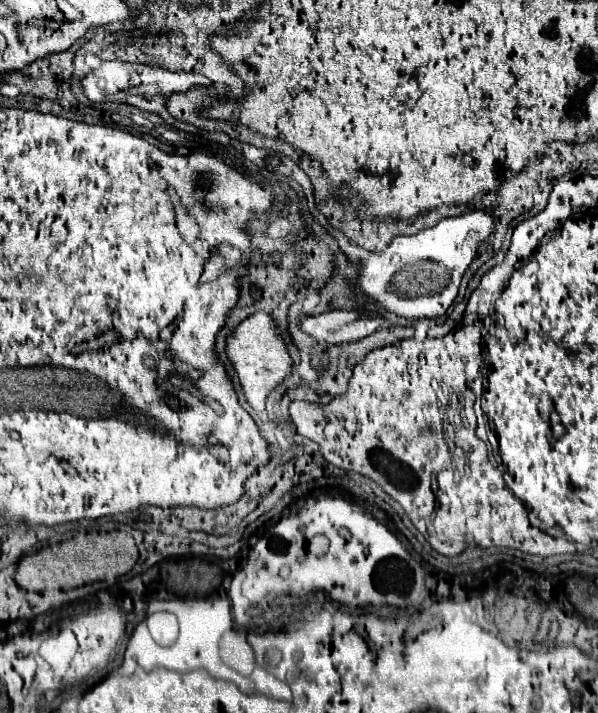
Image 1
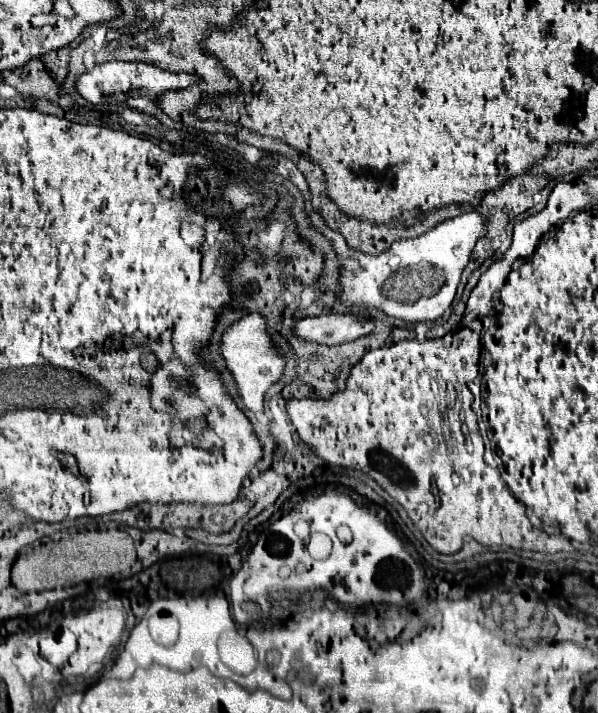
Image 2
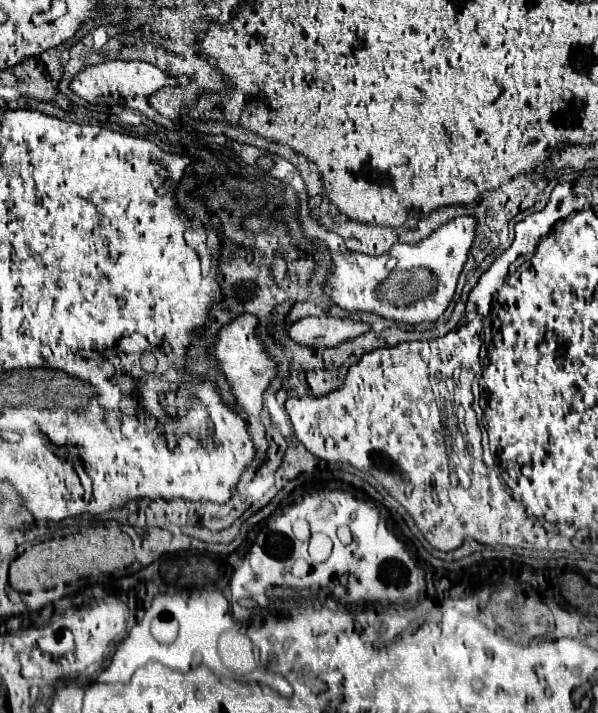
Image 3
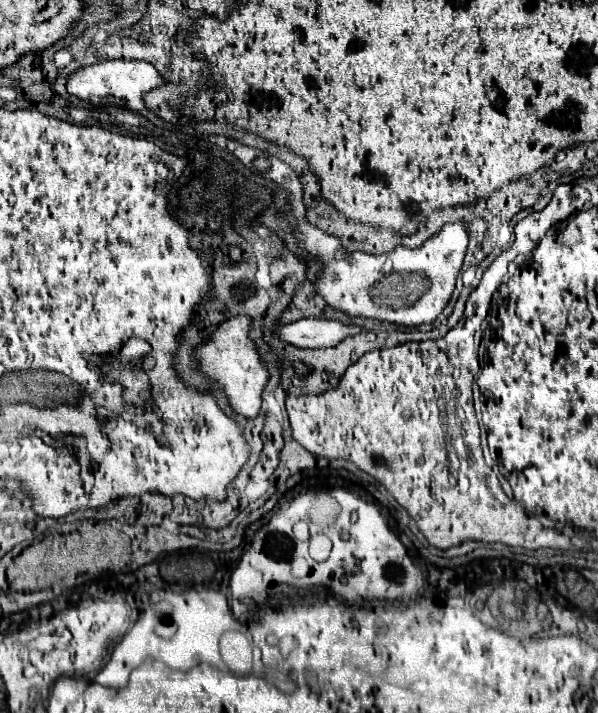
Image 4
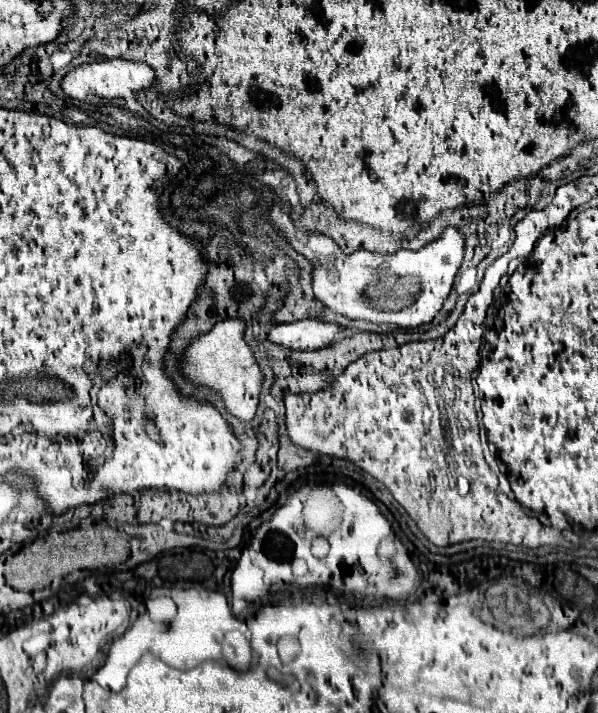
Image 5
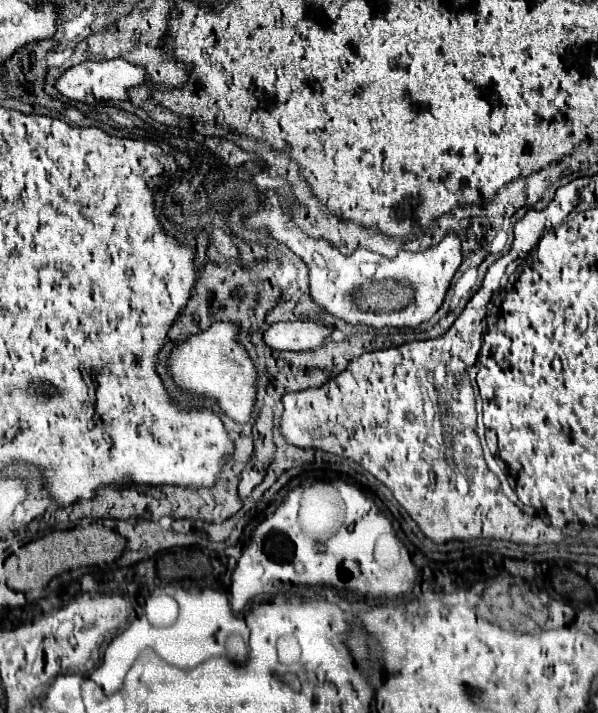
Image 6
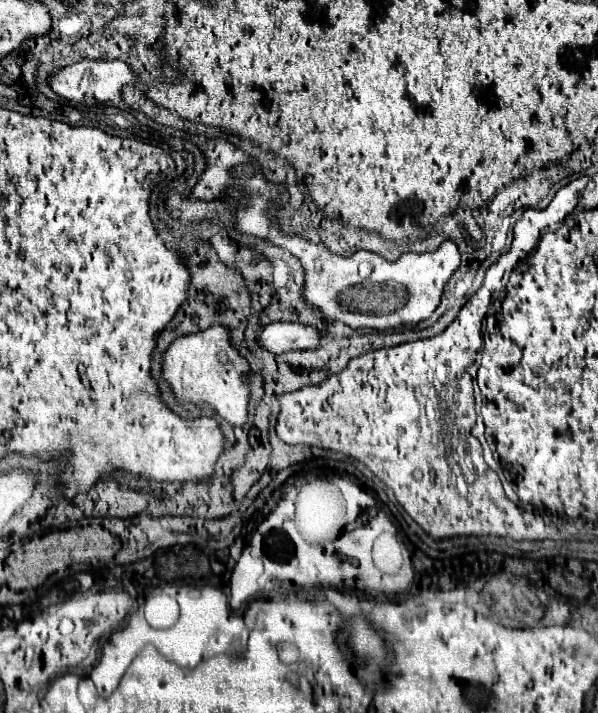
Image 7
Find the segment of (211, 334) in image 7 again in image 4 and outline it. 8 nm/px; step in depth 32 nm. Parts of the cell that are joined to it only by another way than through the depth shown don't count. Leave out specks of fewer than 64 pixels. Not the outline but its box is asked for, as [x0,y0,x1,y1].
[196,316,270,418]

